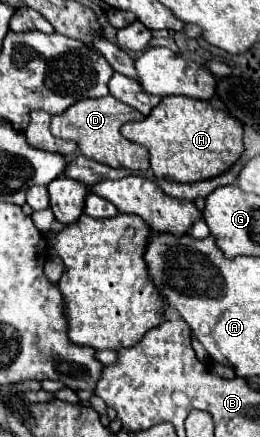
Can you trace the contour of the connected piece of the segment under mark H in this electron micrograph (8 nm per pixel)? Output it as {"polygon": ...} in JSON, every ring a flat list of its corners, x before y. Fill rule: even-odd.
{"polygon":[[164,96,162,102,140,122,122,126,122,134,150,152,150,168,156,178,172,182,200,182,226,172,244,152,244,126,212,108,206,100,188,96]]}

